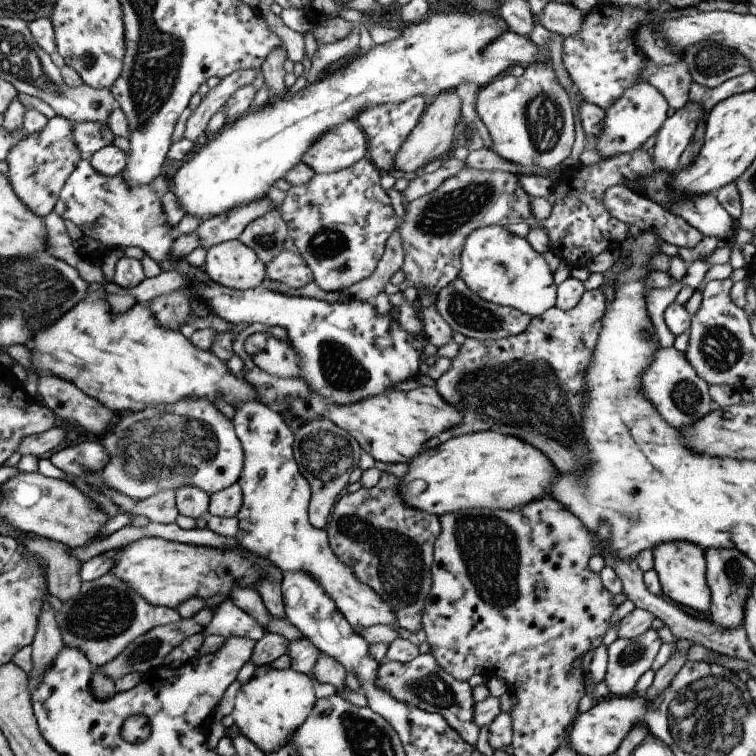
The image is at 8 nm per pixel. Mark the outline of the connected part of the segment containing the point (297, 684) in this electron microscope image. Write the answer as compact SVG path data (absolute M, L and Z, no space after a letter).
M270 668L240 687L231 714L234 725L241 734L253 742L256 748L269 755L276 753L291 740L310 716L316 701L314 684L308 674L296 672L292 668Z

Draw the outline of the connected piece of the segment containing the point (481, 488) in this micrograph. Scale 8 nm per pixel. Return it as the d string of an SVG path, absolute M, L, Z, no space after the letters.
M478 431L475 433L468 433L465 435L458 435L457 437L452 438L443 438L442 444L436 449L430 450L425 448L423 452L415 456L412 461L408 463L409 470L404 478L401 478L400 488L404 488L412 480L424 480L426 482L426 488L416 494L413 497L403 498L404 502L407 505L413 506L414 508L423 510L424 512L438 515L439 517L446 513L451 513L460 509L492 509L492 510L505 510L509 511L516 509L517 507L523 507L528 505L529 502L539 501L544 499L551 494L553 489L553 478L557 477L557 468L554 466L554 463L546 456L542 454L542 451L535 446L532 446L529 442L523 441L521 438L515 437L514 435L503 435L494 431Z

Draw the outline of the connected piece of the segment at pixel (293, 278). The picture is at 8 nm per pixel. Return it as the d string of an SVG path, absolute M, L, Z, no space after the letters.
M282 251L265 268L270 280L288 284L290 288L302 288L313 281L313 272L299 253Z

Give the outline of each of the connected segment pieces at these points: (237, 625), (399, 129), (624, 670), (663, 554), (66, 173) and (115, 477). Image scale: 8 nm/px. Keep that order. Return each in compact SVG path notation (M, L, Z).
M230 598L224 599L219 605L210 609L213 610L213 616L203 627L204 635L220 635L225 639L246 637L257 642L268 632L262 629L252 616L246 614L246 611L238 608Z
M416 95L398 104L384 103L367 106L354 118L366 135L368 158L378 170L383 173L395 173L395 154L400 150L412 129L418 124L428 103L426 98Z
M650 628L639 637L618 637L607 648L609 661L604 682L617 696L630 695L638 678L650 669L662 641L656 630Z
M668 541L657 544L653 550L653 569L658 573L661 589L676 604L708 612L711 601L711 590L706 580L707 564L705 550L690 541Z
M60 115L48 119L40 132L25 135L22 139L16 140L16 144L5 158L8 164L7 177L14 192L25 205L44 218L55 208L66 179L74 172L81 159L81 150L74 140L72 122Z
M186 397L171 405L122 413L99 441L108 460L101 470L103 484L134 500L147 499L160 491L174 491L183 487L198 487L211 495L237 483L244 466L245 454L233 422L207 398Z

